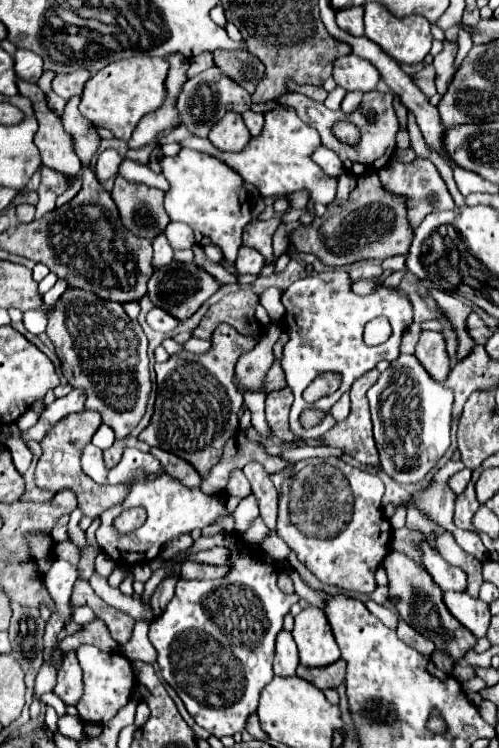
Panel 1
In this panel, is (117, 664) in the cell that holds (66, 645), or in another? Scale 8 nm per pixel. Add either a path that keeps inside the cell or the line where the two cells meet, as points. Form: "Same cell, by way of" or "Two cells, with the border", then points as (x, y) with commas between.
Two cells, with the border (76, 651), (80, 648), (80, 645), (93, 645), (99, 648), (99, 650), (107, 651), (110, 653), (119, 650)

